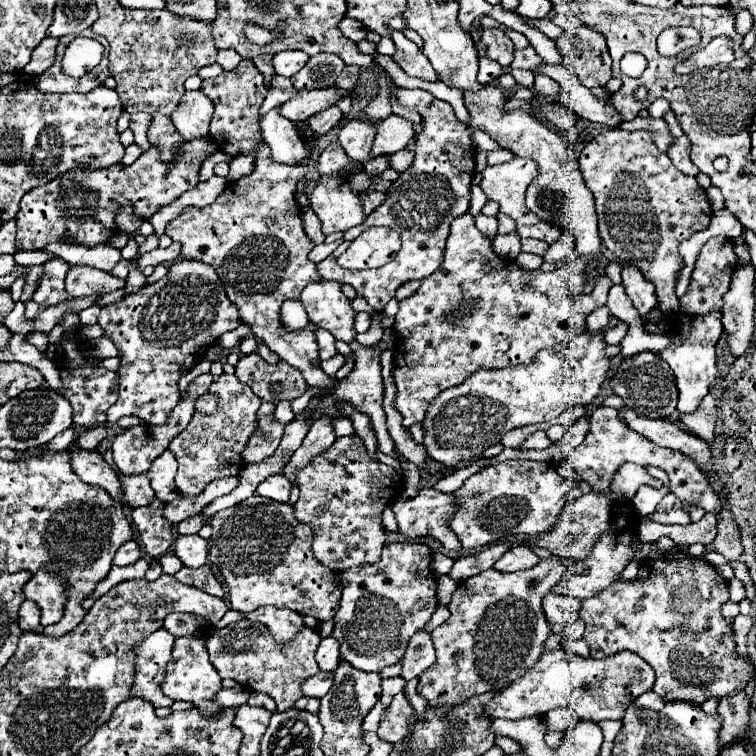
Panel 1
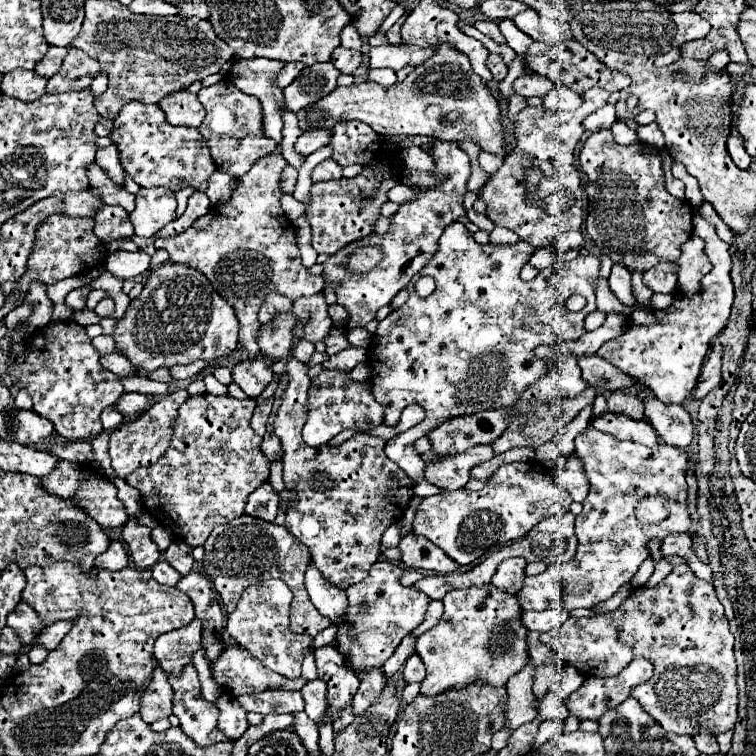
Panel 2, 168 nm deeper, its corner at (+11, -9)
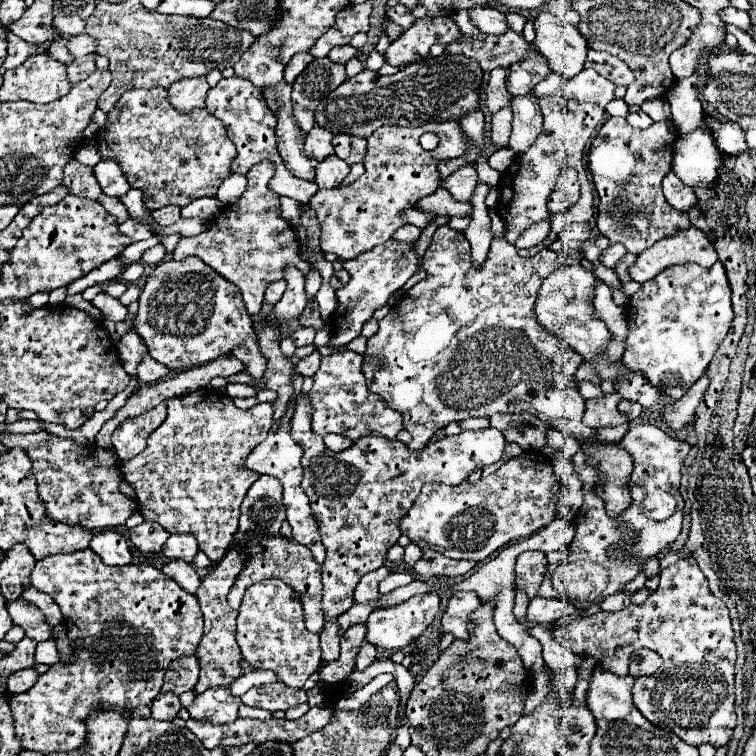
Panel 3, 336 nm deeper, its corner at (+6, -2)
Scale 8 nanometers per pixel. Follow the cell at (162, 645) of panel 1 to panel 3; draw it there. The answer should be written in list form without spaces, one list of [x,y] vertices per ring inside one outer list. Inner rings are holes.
[[[161,693],[151,703],[153,719],[159,719],[159,721],[173,721],[177,717],[179,709],[181,709],[181,703],[179,703],[179,697],[175,693]]]

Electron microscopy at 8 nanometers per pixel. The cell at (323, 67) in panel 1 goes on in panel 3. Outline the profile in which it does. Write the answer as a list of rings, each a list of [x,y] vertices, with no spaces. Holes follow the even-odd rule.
[[[327,57],[315,59],[293,83],[293,113],[303,135],[307,135],[315,125],[317,105],[343,81],[345,65],[331,63]]]

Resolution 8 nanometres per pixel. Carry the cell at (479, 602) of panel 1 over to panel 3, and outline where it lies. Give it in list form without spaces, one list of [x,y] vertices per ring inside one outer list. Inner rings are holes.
[[[457,591],[443,617],[441,617],[441,625],[443,625],[443,633],[451,633],[455,639],[467,639],[467,621],[469,615],[481,605],[481,599],[477,597],[475,591]]]

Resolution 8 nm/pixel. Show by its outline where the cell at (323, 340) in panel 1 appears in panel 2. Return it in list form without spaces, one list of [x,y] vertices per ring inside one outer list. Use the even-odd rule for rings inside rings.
[[[300,340],[294,348],[292,348],[292,354],[294,354],[294,358],[298,358],[298,360],[302,360],[302,362],[310,362],[310,356],[314,354],[316,350],[314,350],[314,344],[312,342],[304,342],[304,340]]]

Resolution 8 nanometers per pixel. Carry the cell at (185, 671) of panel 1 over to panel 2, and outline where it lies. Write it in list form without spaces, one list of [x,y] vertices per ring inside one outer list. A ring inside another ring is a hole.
[[[194,664],[184,666],[180,674],[166,674],[174,690],[172,714],[178,716],[182,732],[198,746],[210,746],[226,740],[216,728],[218,710],[214,704],[204,702],[200,694],[200,680]]]

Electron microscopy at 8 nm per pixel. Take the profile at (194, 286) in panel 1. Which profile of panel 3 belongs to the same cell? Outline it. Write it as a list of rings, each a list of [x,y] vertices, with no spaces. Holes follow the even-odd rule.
[[[199,257],[165,261],[153,269],[139,297],[135,329],[145,341],[149,353],[171,371],[197,367],[231,353],[247,365],[245,371],[251,377],[263,379],[265,357],[259,351],[253,321],[245,309],[239,289],[205,265]]]

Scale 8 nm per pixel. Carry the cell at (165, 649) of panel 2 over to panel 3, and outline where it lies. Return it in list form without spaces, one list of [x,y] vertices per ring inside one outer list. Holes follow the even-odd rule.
[[[195,655],[181,657],[171,663],[169,671],[165,671],[161,691],[169,691],[169,693],[177,693],[177,695],[191,691],[193,685],[197,683],[197,675],[199,675],[197,657]]]

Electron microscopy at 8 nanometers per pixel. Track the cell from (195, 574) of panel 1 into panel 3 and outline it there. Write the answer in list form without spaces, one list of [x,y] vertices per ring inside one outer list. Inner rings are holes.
[[[233,549],[221,559],[221,563],[213,571],[209,571],[201,579],[197,599],[199,599],[203,617],[205,617],[205,633],[203,633],[203,639],[195,651],[195,655],[199,659],[199,681],[193,687],[195,693],[203,693],[211,687],[229,687],[237,677],[243,675],[243,667],[241,667],[243,659],[241,659],[241,651],[239,651],[237,641],[235,641],[237,611],[229,607],[227,595],[229,595],[237,575],[245,567],[245,563],[247,563],[247,559],[243,557],[243,553],[239,549]]]

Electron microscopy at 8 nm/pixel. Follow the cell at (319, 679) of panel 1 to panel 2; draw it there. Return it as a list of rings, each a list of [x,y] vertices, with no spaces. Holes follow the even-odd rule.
[[[264,690],[258,694],[244,694],[238,698],[240,706],[246,712],[260,714],[284,714],[284,712],[302,712],[304,698],[300,692],[284,692],[284,690]]]

